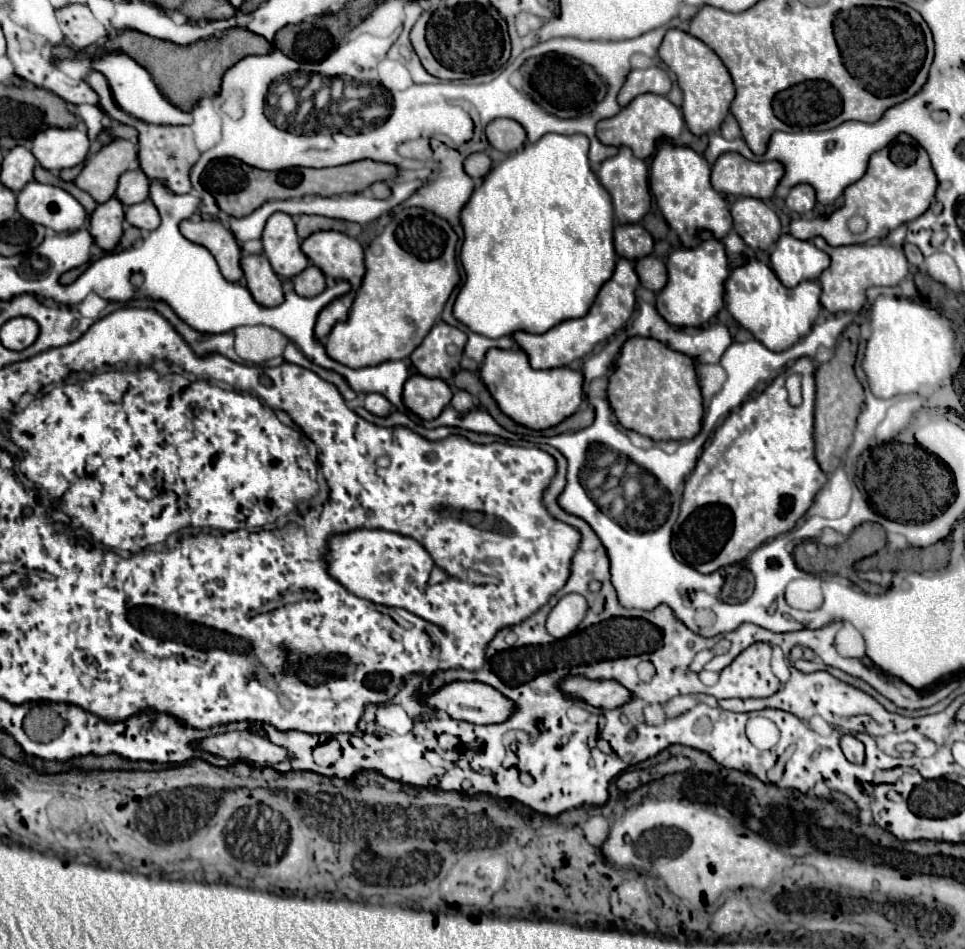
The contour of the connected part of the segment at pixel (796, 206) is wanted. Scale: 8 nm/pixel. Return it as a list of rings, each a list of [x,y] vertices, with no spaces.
[[[807,183],[795,185],[789,191],[785,203],[795,213],[807,213],[807,211],[811,211],[815,207],[815,189],[811,185],[807,185]]]

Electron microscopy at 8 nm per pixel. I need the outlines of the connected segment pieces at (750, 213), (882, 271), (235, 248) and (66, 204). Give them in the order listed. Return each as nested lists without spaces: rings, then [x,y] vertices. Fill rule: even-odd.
[[[739,197],[731,205],[733,229],[743,237],[751,249],[767,251],[779,237],[781,221],[773,209],[769,209],[761,199]]]
[[[815,237],[813,245],[825,251],[831,257],[829,269],[825,269],[819,277],[819,285],[823,289],[821,293],[821,305],[831,311],[859,311],[865,305],[865,289],[871,285],[899,285],[907,273],[909,263],[899,247],[891,245],[843,245],[843,247],[831,247],[825,243],[823,237]]]
[[[185,219],[181,221],[179,229],[189,241],[199,243],[213,253],[227,281],[239,281],[243,277],[241,247],[227,225],[223,225],[219,219],[211,219],[211,221]]]
[[[39,181],[27,183],[17,193],[17,211],[27,221],[39,223],[57,233],[77,231],[87,221],[87,211],[71,193]]]

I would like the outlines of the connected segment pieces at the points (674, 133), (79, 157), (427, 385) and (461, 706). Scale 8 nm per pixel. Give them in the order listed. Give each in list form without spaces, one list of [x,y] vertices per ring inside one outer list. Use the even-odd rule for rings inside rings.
[[[643,93],[635,97],[627,107],[623,107],[615,117],[603,119],[597,123],[597,137],[605,145],[625,145],[629,147],[635,157],[647,159],[657,151],[657,145],[667,139],[667,141],[677,141],[681,135],[685,121],[681,111],[665,97],[665,95],[655,95],[655,93]]]
[[[49,127],[35,135],[31,151],[41,167],[59,171],[85,161],[89,153],[89,137],[83,129]]]
[[[411,375],[403,387],[405,405],[421,419],[435,419],[451,399],[451,387],[437,377]]]
[[[457,681],[441,687],[437,693],[429,695],[427,705],[433,709],[439,709],[447,713],[451,719],[461,719],[473,725],[493,725],[493,723],[503,723],[515,713],[515,703],[509,697],[503,697],[497,689],[491,689],[491,685],[485,683],[475,683],[475,681]]]

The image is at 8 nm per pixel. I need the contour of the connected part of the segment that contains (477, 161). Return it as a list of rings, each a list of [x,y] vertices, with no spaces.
[[[471,153],[465,159],[465,173],[475,181],[487,177],[489,171],[491,171],[491,159],[485,153]]]

